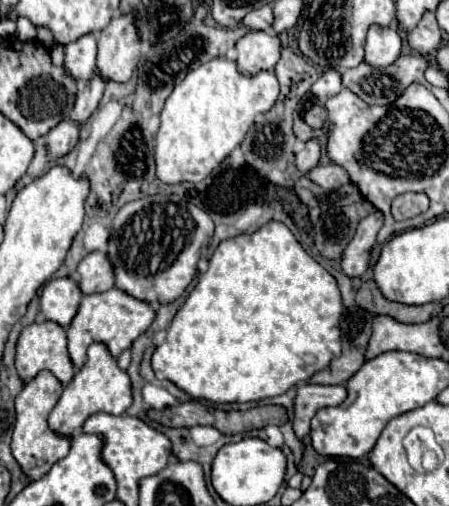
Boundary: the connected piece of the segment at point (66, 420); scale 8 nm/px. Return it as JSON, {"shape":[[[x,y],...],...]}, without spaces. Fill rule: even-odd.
{"shape":[[[93,343],[87,349],[87,363],[81,367],[81,371],[75,373],[71,383],[63,389],[55,409],[49,413],[49,429],[61,437],[73,437],[83,427],[89,415],[101,411],[109,415],[123,415],[129,405],[131,405],[131,383],[127,373],[117,367],[115,359],[109,355],[105,345]]]}

